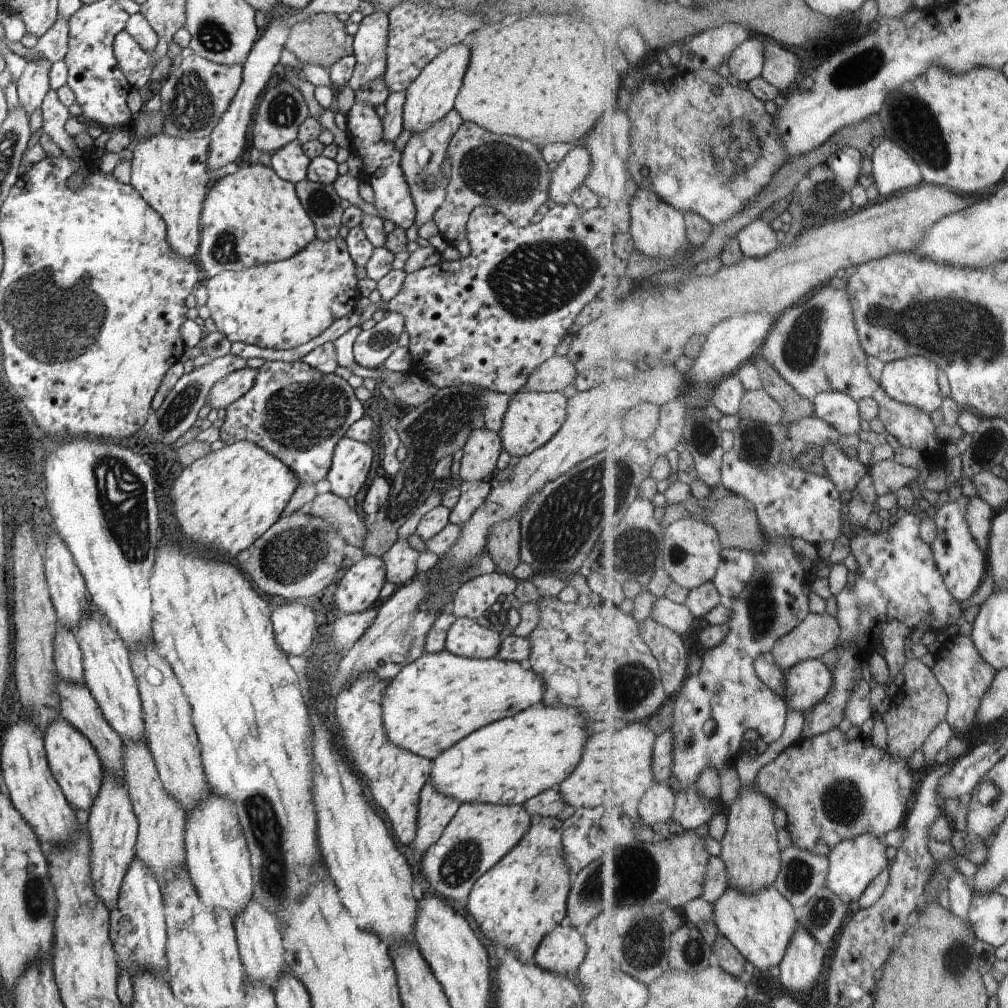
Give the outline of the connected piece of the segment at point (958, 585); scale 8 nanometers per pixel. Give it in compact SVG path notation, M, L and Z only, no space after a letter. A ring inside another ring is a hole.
M962 495L956 501L949 501L938 509L934 518L939 524L940 538L936 540L936 544L931 544L934 546L936 562L938 562L938 566L941 566L950 590L953 590L954 596L962 602L966 602L980 590L982 582L986 580L990 565L989 553L980 546L970 522L968 522L969 508L970 497Z

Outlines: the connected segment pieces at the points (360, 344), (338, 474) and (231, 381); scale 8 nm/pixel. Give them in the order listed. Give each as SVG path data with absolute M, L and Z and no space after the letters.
M387 311L384 319L369 330L358 334L353 344L353 355L360 366L382 367L386 359L399 347L400 337L405 331L400 314Z
M348 437L342 438L334 449L330 470L326 479L330 483L330 492L345 500L356 496L372 470L374 450L371 444Z
M242 368L227 374L212 386L207 401L214 410L224 410L230 403L236 402L256 382L258 368Z

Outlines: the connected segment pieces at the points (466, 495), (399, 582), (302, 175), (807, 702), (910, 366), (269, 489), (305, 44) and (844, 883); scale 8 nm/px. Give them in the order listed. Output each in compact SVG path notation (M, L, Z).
M474 480L464 481L460 487L461 494L458 504L449 513L449 522L463 525L478 510L490 490L492 490L492 481L482 480L482 482L474 482Z
M397 538L381 558L386 568L386 582L401 587L416 576L416 564L420 552L412 547L409 538Z
M294 140L271 155L272 168L276 174L295 184L307 179L306 172L311 160L301 145L298 140Z
M822 659L800 662L788 673L790 707L808 712L818 706L834 689L833 670Z
M916 355L889 363L881 383L892 398L932 413L945 404L940 384L942 371L938 362Z
M240 440L184 468L170 496L186 540L200 550L236 556L252 546L283 515L298 486L294 472L274 454L254 442Z
M315 13L306 20L298 21L290 28L284 48L295 54L302 62L331 68L341 58L352 54L352 35L346 34L345 24L335 14Z
M866 833L861 837L848 839L841 842L834 852L830 855L832 858L832 874L830 874L830 886L842 895L842 898L852 906L854 910L857 909L862 896L866 894L866 890L870 885L881 877L886 870L891 869L890 858L888 858L888 840L886 836L880 836L878 833Z

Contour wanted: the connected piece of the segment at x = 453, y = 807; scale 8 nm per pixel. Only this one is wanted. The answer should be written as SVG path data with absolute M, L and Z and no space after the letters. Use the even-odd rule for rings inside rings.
M430 780L426 782L420 793L418 828L412 846L425 853L442 836L459 805L458 800L438 792Z

